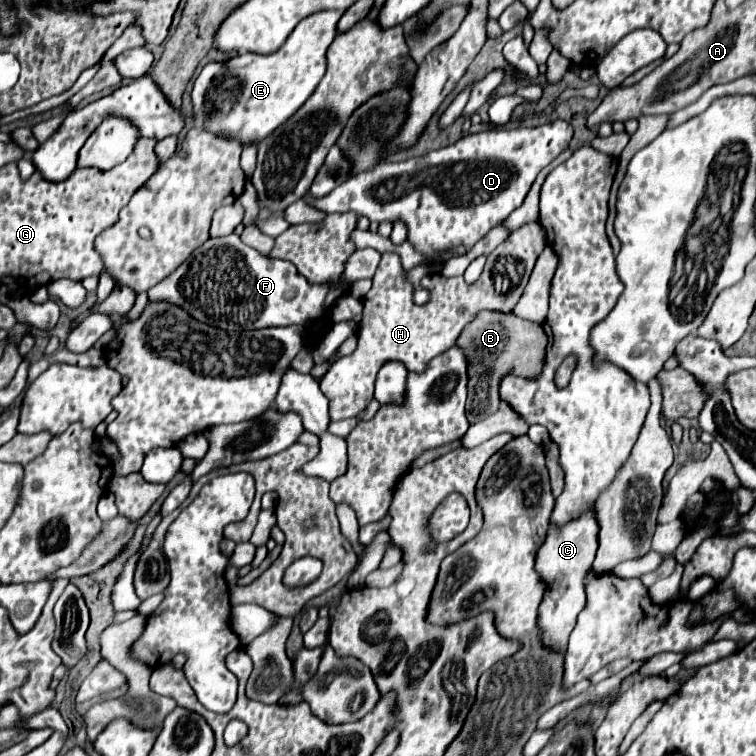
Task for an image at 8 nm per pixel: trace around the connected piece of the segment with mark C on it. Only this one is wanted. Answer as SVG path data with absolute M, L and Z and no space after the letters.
M593 507L581 513L575 521L569 521L567 525L557 527L551 523L547 529L545 543L537 553L535 569L539 571L541 579L547 583L547 591L539 607L539 631L543 633L543 641L561 653L567 651L569 635L585 603L583 581L597 553L597 533L599 533L599 525L595 525L595 507Z

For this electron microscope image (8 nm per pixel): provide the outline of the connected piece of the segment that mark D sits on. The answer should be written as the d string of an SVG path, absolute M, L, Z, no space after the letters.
M553 121L547 125L539 125L533 129L517 127L517 129L505 129L505 131L487 131L477 133L471 137L463 137L457 143L429 151L425 157L407 159L401 163L389 163L381 161L375 165L375 169L369 169L367 173L359 173L333 189L327 197L315 199L309 193L305 193L307 205L323 211L323 213L347 213L355 211L357 215L367 217L369 221L395 221L401 219L407 225L409 241L427 257L437 257L437 253L447 251L457 245L465 245L471 249L491 227L495 227L499 221L507 219L511 211L515 211L523 199L527 197L537 173L547 167L561 151L569 147L569 141L573 137L573 127L567 121Z

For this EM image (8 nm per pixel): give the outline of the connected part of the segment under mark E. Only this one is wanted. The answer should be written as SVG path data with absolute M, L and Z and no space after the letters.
M319 11L311 17L299 21L299 25L293 29L291 37L283 43L283 47L271 55L237 55L227 63L207 63L193 85L193 109L195 109L195 121L201 121L207 131L237 137L243 143L261 141L267 135L271 135L279 125L283 125L315 91L319 81L325 75L327 69L327 49L333 43L337 35L337 23L341 19L343 11Z

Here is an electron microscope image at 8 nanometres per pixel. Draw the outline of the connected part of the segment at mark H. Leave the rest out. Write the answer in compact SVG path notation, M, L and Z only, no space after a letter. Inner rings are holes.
M532 222L525 227L519 227L517 231L511 233L511 237L499 245L486 259L484 265L485 271L481 273L481 277L473 283L473 285L467 285L463 281L463 277L443 277L439 273L431 273L431 275L425 275L421 279L421 285L425 289L429 289L431 293L431 299L427 305L423 307L417 307L413 303L413 287L405 275L405 269L399 261L399 255L397 253L383 253L381 255L381 263L379 263L379 269L373 277L373 287L371 291L365 295L365 309L363 309L363 321L359 325L359 345L355 349L355 353L351 357L343 357L341 361L337 361L335 365L331 365L331 369L327 371L327 375L321 379L321 391L323 395L329 399L329 415L331 415L331 421L339 421L339 419L351 419L351 417L357 417L373 399L373 387L375 387L375 377L377 377L377 371L381 369L381 365L385 361L401 361L409 373L423 373L423 367L427 367L427 361L431 361L431 357L447 351L449 347L455 345L459 333L465 329L465 325L469 325L473 321L473 317L477 317L479 311L501 311L501 313L513 313L517 301L521 299L523 295L523 289L527 285L527 279L533 271L533 265L537 261L537 257L541 255L541 251L547 247L547 233L539 222ZM499 257L515 257L519 261L525 263L525 275L521 277L521 281L517 284L517 287L509 290L508 293L497 293L494 289L493 280L493 266L495 265Z

